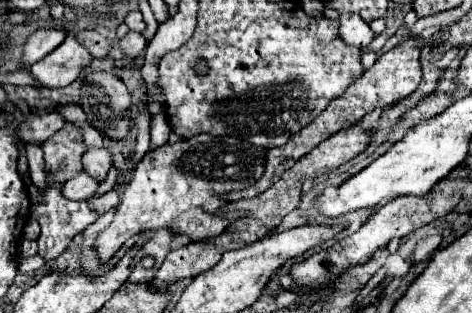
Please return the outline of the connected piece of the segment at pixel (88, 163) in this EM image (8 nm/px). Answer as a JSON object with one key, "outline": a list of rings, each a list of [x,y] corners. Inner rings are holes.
{"outline":[[[104,147],[102,149],[86,149],[82,163],[84,163],[84,171],[92,179],[98,179],[98,183],[102,183],[102,181],[106,181],[108,171],[112,167],[112,155]]]}

